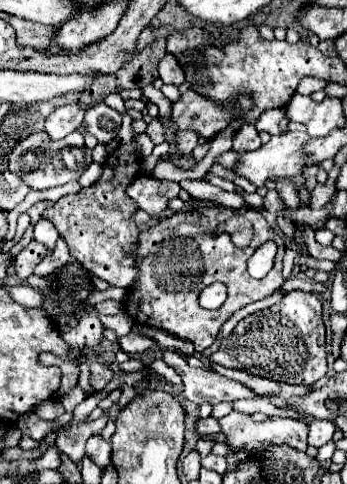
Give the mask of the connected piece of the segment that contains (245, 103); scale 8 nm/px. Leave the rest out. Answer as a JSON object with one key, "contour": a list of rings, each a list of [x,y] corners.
{"contour":[[[190,89],[172,105],[172,121],[182,131],[190,129],[210,139],[218,135],[222,129],[226,129],[234,115],[248,109],[250,109],[250,97],[242,97],[236,101],[234,107],[226,109],[206,97],[200,97]]]}

